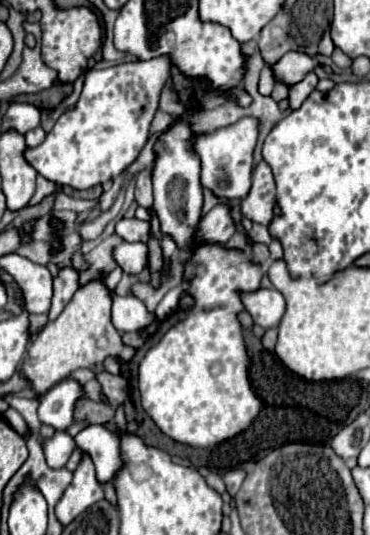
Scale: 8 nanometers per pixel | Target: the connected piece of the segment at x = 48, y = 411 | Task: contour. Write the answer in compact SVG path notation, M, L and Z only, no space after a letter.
M62 379L40 399L38 407L40 421L44 425L52 425L54 429L64 431L68 425L74 423L72 411L78 397L82 397L80 385L74 379Z

